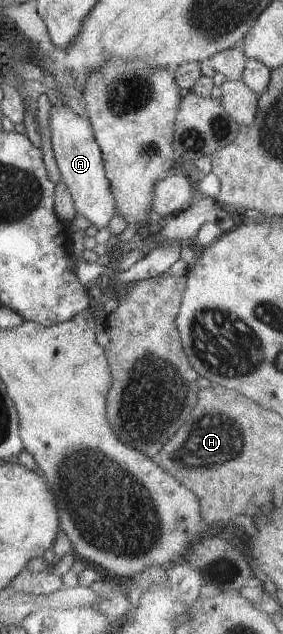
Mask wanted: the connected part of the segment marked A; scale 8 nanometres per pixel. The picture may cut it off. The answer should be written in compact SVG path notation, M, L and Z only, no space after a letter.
M52 106L50 127L56 165L62 176L63 184L70 192L75 213L86 217L97 231L102 227L108 227L108 223L116 213L115 199L105 174L101 149L96 143L88 118L77 115L68 107Z

